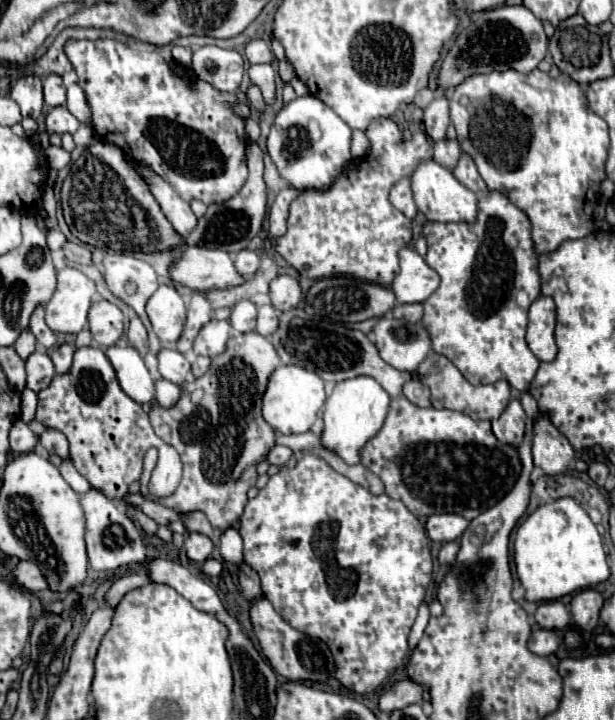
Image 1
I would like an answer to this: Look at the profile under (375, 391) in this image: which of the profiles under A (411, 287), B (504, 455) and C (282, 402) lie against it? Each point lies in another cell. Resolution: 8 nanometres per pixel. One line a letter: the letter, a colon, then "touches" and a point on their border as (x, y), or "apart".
A: apart
B: touches (377, 431)
C: touches (322, 410)

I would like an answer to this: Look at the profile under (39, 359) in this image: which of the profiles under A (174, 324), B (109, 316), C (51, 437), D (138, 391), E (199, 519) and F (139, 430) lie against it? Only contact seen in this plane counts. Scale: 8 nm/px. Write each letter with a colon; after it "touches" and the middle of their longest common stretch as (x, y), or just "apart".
A: apart
B: apart
C: apart
D: apart
E: apart
F: touches (48, 384)

